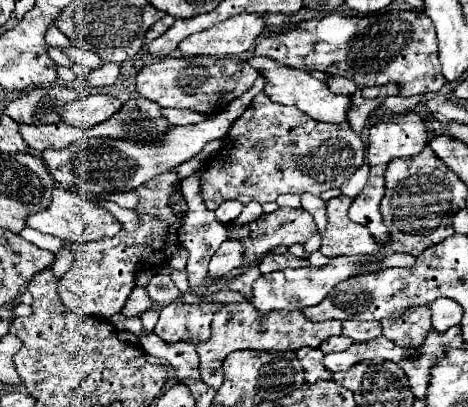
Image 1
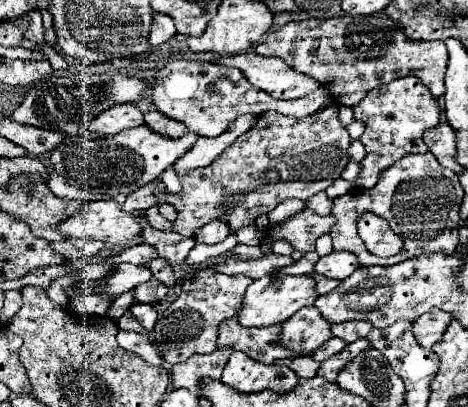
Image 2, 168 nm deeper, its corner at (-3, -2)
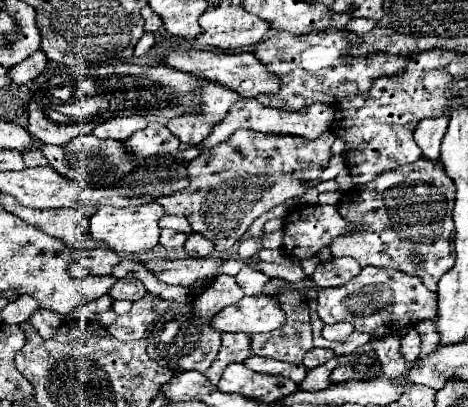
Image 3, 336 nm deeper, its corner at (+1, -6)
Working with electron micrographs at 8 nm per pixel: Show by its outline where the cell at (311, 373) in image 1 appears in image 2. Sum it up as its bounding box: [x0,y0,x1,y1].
[278,356,320,380]

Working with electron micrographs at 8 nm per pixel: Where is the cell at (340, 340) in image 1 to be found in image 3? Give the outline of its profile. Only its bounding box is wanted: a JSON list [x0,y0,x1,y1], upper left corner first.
[302,348,334,368]

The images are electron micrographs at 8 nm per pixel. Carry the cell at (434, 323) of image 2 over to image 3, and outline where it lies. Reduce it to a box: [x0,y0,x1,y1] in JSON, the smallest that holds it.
[400,330,420,362]

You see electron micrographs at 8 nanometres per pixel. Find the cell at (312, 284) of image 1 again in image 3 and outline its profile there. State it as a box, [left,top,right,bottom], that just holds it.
[210,296,284,332]

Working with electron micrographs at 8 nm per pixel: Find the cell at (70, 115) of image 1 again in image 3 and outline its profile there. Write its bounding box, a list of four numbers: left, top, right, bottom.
[92,114,146,142]

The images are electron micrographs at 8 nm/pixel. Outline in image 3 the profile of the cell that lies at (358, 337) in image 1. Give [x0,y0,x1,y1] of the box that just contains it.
[322,324,354,340]

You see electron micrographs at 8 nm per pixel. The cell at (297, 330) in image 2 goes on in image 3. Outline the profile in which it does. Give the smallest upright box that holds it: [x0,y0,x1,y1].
[250,288,314,364]

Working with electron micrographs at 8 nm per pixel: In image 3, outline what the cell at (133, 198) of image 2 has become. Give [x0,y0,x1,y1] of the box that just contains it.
[156,132,336,252]

